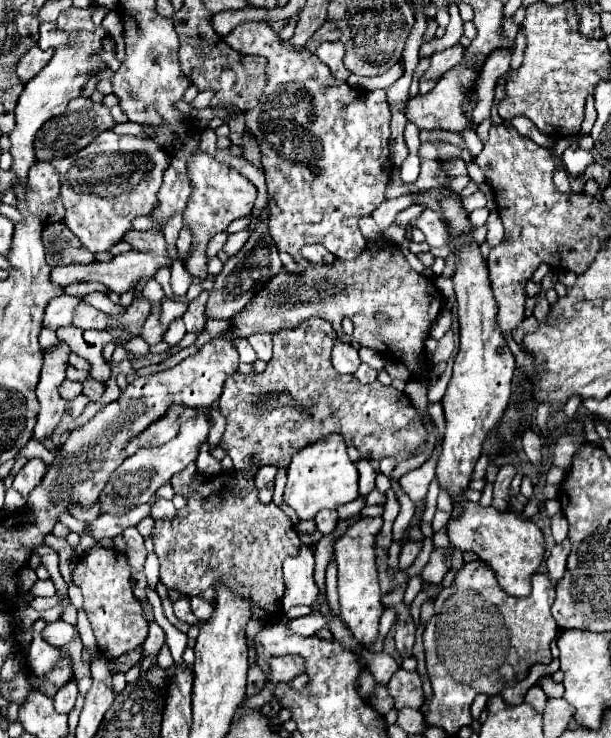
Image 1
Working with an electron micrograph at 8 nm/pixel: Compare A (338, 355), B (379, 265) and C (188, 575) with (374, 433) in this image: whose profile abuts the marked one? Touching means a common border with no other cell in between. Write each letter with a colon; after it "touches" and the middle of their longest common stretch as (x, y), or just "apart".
A: touches (333, 364)
B: touches (308, 319)
C: touches (242, 468)

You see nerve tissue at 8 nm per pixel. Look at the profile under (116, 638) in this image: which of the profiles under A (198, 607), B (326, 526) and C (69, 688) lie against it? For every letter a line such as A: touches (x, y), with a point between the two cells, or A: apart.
A: apart
B: apart
C: apart

